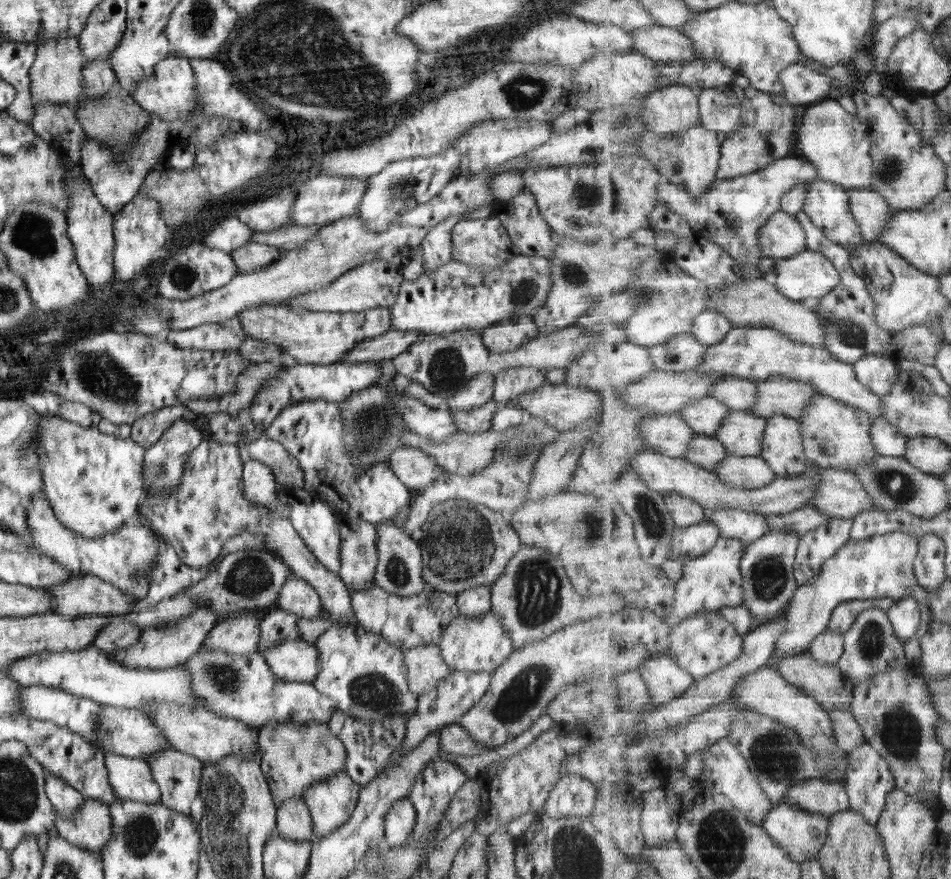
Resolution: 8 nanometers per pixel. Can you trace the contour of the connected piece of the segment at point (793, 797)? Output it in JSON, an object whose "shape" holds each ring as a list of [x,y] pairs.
{"shape":[[[810,779],[796,784],[783,802],[800,805],[810,811],[834,815],[853,808],[851,796],[844,782]]]}

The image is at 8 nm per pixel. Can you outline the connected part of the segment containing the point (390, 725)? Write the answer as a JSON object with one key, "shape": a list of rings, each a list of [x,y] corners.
{"shape":[[[336,712],[336,714],[332,715],[327,726],[330,728],[330,732],[344,744],[344,768],[352,782],[362,788],[375,779],[380,769],[386,767],[386,763],[392,757],[392,753],[396,753],[396,749],[404,741],[408,718],[392,716],[380,721],[380,723],[368,723],[344,712]]]}

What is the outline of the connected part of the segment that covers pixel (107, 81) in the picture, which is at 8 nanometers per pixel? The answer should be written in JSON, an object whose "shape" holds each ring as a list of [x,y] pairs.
{"shape":[[[108,57],[85,61],[83,65],[83,96],[102,96],[117,83],[116,73],[113,71]]]}

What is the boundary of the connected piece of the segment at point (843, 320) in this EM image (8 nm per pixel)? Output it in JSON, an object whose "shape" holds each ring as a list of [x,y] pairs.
{"shape":[[[804,210],[797,215],[808,232],[808,250],[826,254],[838,266],[840,274],[842,274],[840,287],[820,300],[820,306],[816,308],[820,320],[823,321],[829,332],[828,348],[838,359],[849,363],[857,363],[868,355],[886,355],[886,352],[895,344],[895,331],[878,324],[878,312],[876,312],[878,305],[869,290],[868,282],[856,272],[854,264],[852,264],[853,254],[848,248],[844,248],[842,244],[832,240],[825,230],[816,224],[808,211]]]}

